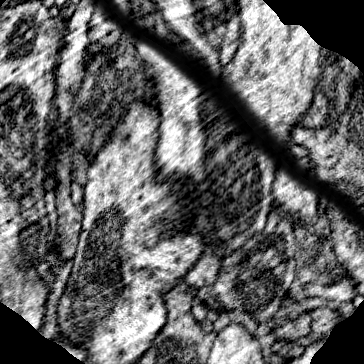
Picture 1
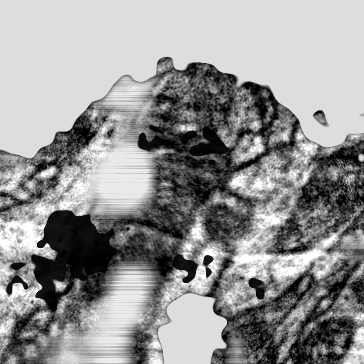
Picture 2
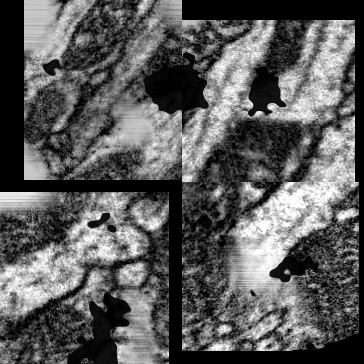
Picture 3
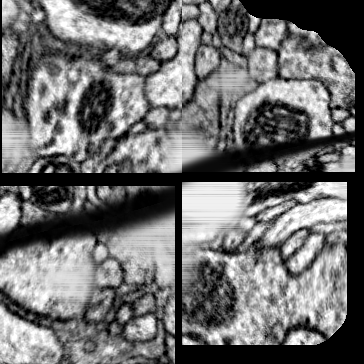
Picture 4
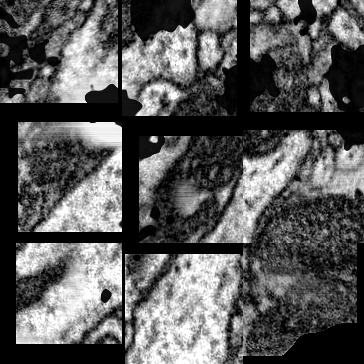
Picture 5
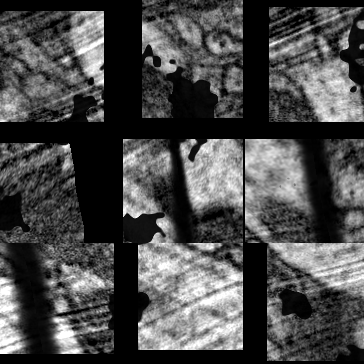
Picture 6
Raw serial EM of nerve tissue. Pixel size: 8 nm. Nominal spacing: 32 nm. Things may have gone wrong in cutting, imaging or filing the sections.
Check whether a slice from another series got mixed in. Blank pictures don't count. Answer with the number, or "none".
4

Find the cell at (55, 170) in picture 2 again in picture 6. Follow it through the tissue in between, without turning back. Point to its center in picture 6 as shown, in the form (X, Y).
(61, 305)

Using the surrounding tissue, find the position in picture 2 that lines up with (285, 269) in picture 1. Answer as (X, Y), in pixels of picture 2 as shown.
(165, 92)

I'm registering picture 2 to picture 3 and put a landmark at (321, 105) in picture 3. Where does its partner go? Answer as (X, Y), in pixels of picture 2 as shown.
(69, 319)

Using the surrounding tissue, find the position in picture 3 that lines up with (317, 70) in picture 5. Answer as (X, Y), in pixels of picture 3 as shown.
(195, 341)

